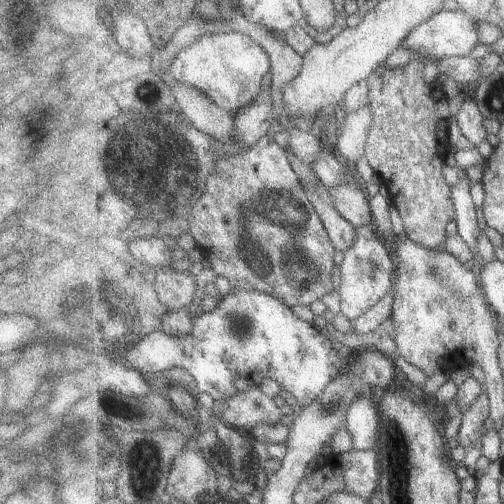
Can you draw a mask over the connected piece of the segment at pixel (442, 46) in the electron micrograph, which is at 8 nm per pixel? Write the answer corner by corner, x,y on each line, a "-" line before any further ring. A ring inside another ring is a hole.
444,10
444,12
438,12
434,18
430,18
424,24
418,26
416,30
412,30
412,34
408,36
408,40
404,42
403,46
415,51
415,54
422,52
422,50
427,51
437,60
448,56
470,56
476,46
482,44
478,25
476,25
478,22
480,20
470,12

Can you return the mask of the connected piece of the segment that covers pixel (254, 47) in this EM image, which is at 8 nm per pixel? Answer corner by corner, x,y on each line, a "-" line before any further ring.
238,32
205,34
190,46
178,50
172,59
169,77
202,90
210,100
233,115
259,98
263,91
262,80
271,74
273,67
270,52
252,36

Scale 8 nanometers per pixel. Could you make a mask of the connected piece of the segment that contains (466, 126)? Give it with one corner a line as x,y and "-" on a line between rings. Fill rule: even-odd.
469,97
458,110
457,121
460,131
466,140
470,140
476,147
486,140
489,132
488,119
480,108
479,102

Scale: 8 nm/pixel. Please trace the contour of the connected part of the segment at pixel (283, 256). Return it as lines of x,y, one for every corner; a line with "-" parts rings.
274,132
250,150
218,160
216,170
208,176
204,193
189,214
193,223
192,234
207,255
208,265
220,276
226,277
233,289
266,292
284,300
290,308
314,304
337,292
332,282
332,270
337,267
334,256
338,248
332,242
308,191
298,179
296,170
292,168
287,148
276,142

